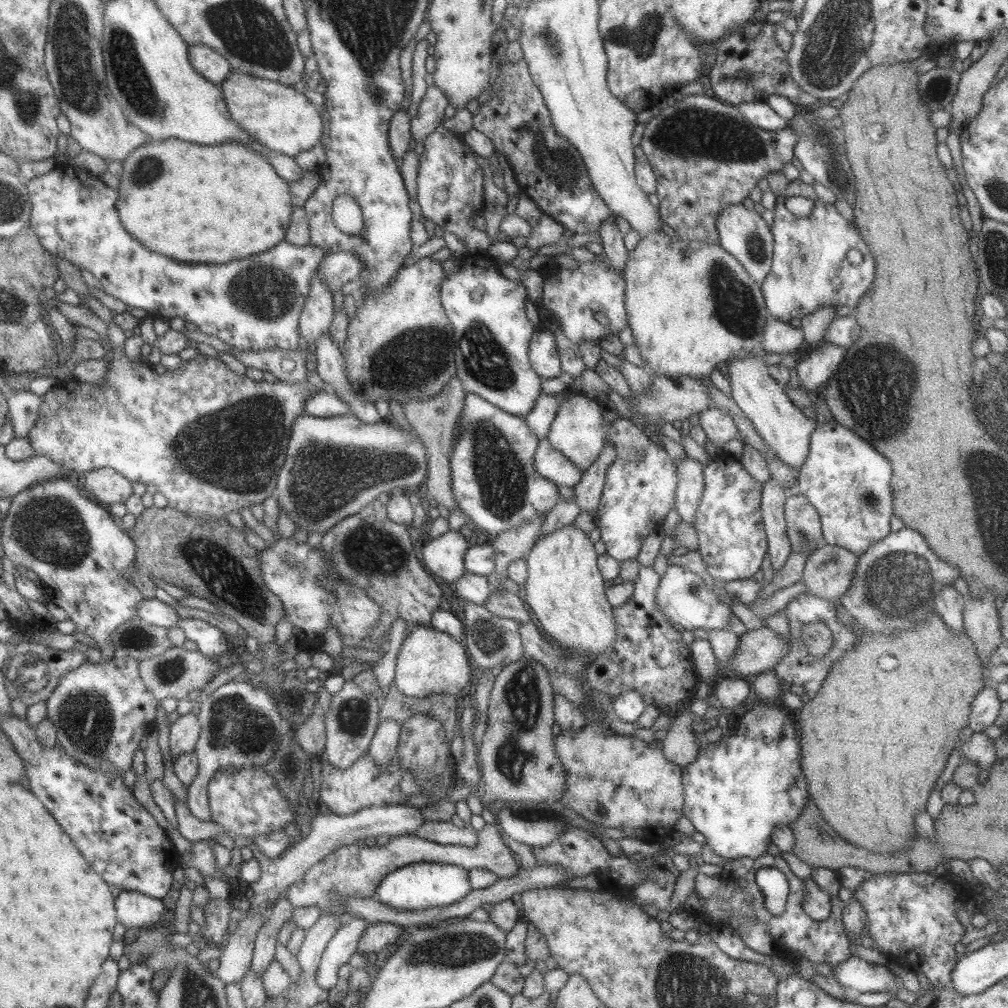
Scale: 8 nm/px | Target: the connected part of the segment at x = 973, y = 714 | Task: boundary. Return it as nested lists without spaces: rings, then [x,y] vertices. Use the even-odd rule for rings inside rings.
[[[984,686],[971,701],[968,726],[973,733],[982,732],[994,725],[1000,704],[995,686]]]

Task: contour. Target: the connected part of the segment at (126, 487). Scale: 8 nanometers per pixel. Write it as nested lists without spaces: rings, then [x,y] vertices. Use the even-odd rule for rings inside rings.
[[[99,467],[78,476],[78,481],[92,495],[93,500],[107,505],[124,503],[129,498],[131,481],[109,467]]]

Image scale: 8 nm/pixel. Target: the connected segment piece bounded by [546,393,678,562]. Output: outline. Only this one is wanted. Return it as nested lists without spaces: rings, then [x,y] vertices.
[[[579,393],[567,395],[558,402],[546,439],[583,473],[599,456],[606,442],[612,444],[615,460],[605,471],[602,495],[596,508],[597,530],[611,558],[619,562],[635,559],[643,539],[660,531],[666,514],[675,506],[678,478],[674,460],[661,443],[656,444],[645,435],[642,425],[623,417],[604,423],[597,402]]]

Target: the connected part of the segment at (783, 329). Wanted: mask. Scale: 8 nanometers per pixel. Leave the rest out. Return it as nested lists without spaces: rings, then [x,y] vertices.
[[[767,318],[767,324],[763,328],[761,346],[767,353],[792,354],[803,342],[802,332],[775,318]]]

